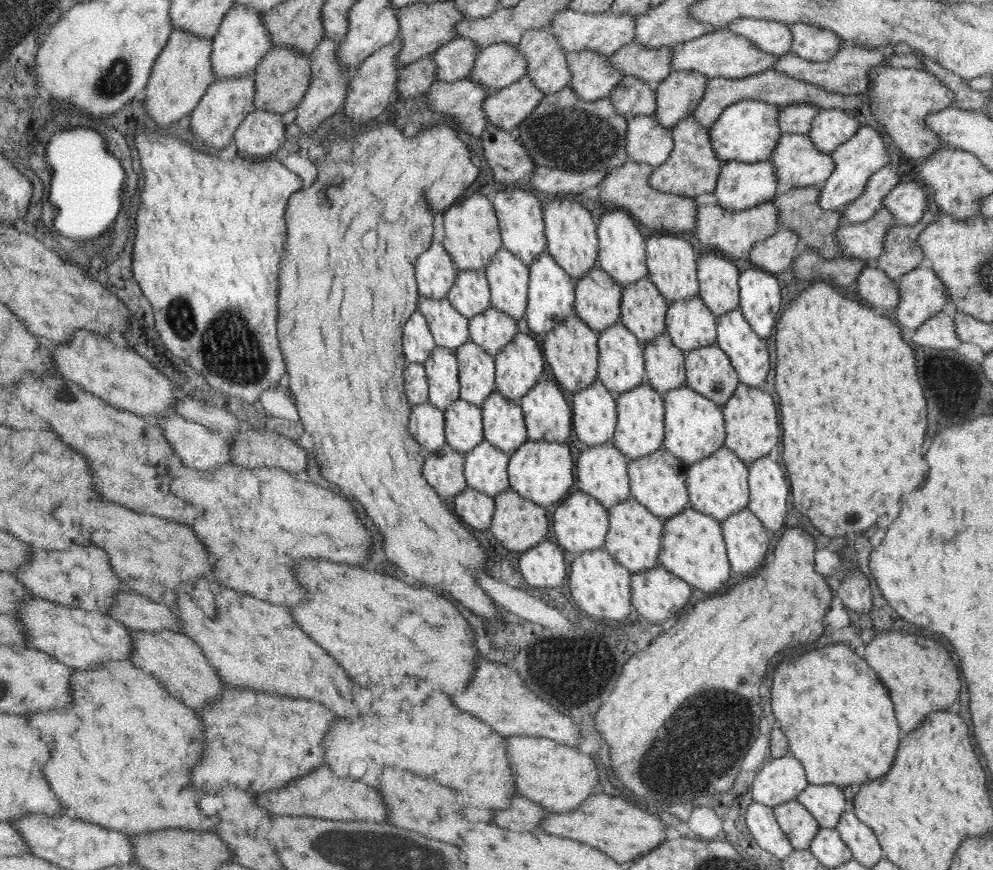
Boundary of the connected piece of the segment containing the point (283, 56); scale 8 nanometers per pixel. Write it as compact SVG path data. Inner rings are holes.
M273 46L252 74L255 80L255 108L279 115L292 110L307 95L313 70L308 55L290 47Z

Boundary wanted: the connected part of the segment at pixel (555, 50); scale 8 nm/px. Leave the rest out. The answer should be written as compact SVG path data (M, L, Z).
M550 26L527 31L517 45L527 58L527 75L545 95L554 94L571 83L567 53Z

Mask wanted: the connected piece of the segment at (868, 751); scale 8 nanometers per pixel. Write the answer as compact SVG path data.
M832 644L784 658L774 668L770 692L773 716L786 735L790 754L803 764L810 785L833 784L843 788L880 778L890 770L900 742L894 706L874 670L848 646Z

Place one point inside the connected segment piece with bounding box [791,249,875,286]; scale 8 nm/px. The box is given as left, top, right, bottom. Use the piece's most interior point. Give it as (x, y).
(807, 265)

